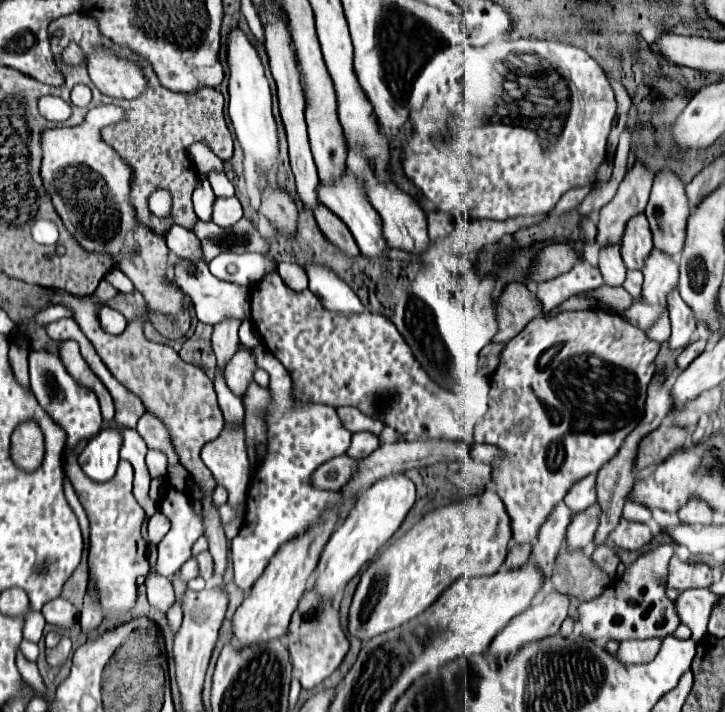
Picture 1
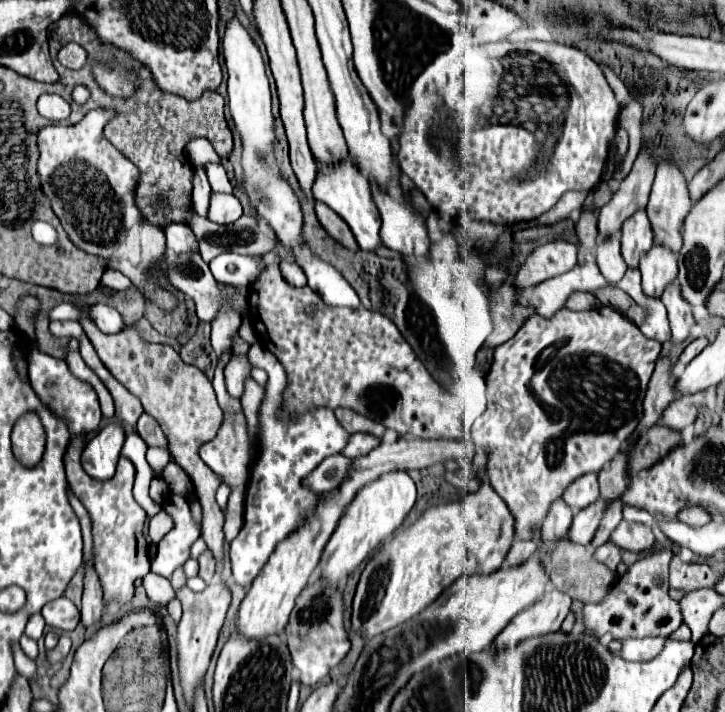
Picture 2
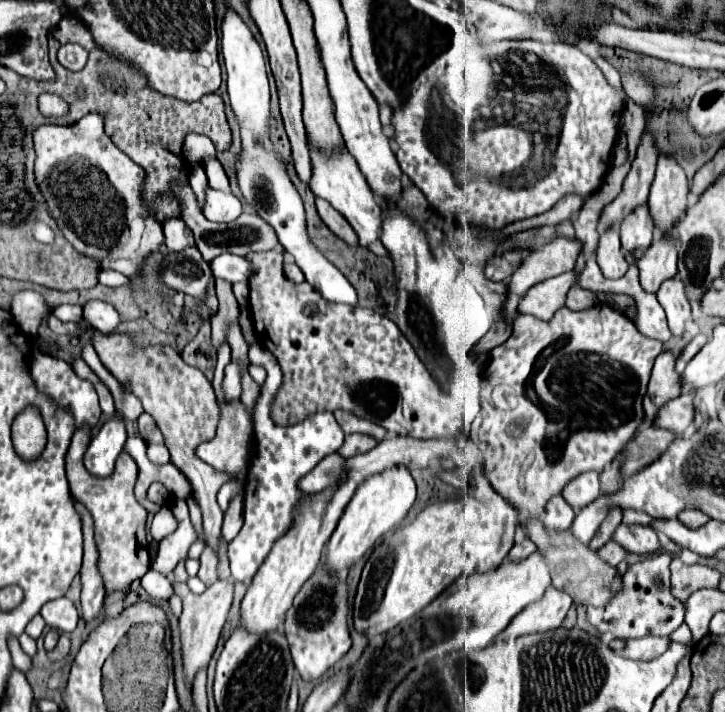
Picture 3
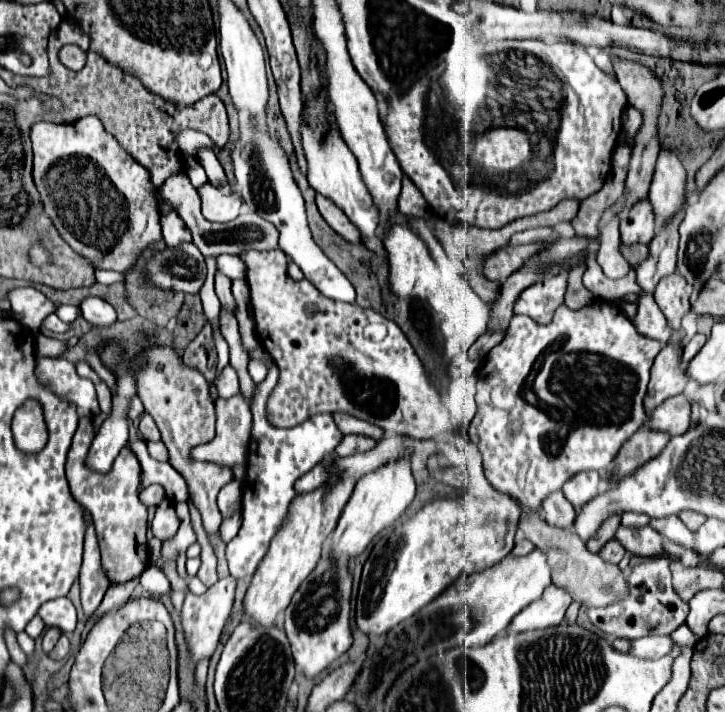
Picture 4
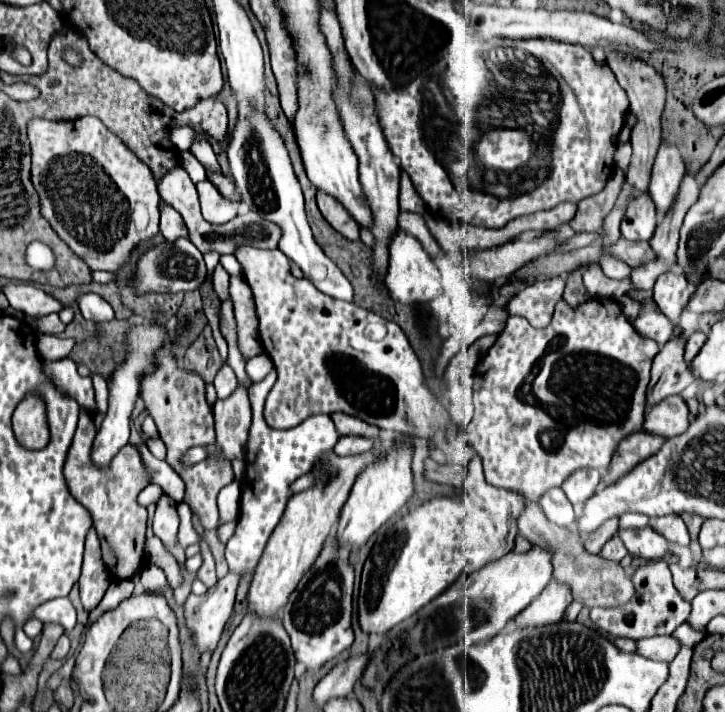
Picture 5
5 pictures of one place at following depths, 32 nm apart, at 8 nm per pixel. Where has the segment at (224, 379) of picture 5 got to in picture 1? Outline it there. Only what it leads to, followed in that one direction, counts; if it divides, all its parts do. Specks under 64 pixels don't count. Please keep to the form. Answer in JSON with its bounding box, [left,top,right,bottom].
[224,350,256,396]

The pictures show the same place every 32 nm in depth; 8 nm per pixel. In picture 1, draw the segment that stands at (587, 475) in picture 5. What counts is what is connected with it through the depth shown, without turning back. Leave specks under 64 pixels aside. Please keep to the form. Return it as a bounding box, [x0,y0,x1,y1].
[564,474,596,514]

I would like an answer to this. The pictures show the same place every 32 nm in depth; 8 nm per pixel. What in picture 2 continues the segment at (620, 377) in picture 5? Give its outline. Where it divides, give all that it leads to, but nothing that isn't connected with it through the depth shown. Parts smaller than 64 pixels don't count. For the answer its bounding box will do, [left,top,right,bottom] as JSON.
[472,306,662,540]

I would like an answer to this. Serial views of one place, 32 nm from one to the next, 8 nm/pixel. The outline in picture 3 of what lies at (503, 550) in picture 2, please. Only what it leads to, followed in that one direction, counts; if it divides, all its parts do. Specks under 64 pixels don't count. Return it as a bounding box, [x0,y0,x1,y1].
[354,478,516,636]

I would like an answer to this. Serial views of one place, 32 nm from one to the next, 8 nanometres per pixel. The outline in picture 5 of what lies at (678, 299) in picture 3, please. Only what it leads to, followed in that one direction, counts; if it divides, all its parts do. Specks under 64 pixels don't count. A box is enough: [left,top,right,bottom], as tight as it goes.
[654,272,692,324]

